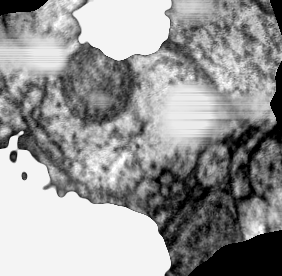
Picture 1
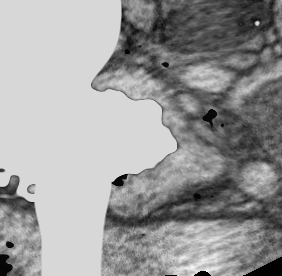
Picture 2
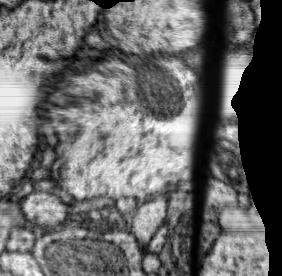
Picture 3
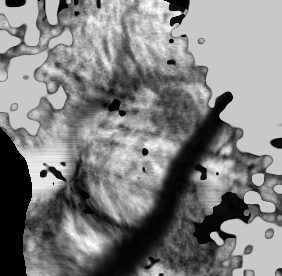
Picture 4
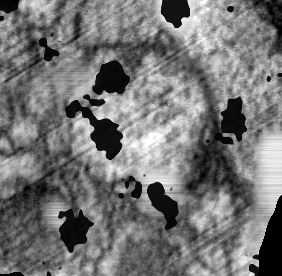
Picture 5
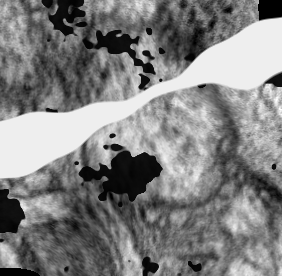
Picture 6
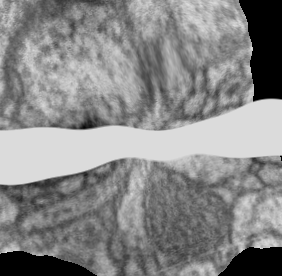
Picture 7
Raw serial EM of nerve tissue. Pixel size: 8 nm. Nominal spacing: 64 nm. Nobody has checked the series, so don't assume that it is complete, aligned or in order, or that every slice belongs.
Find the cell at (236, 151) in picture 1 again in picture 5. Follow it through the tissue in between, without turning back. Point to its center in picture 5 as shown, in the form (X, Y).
(213, 255)

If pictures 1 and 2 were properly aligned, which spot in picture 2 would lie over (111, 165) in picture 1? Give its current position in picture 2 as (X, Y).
(138, 93)

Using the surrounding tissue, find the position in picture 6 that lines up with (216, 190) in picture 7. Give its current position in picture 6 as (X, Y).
(24, 232)

